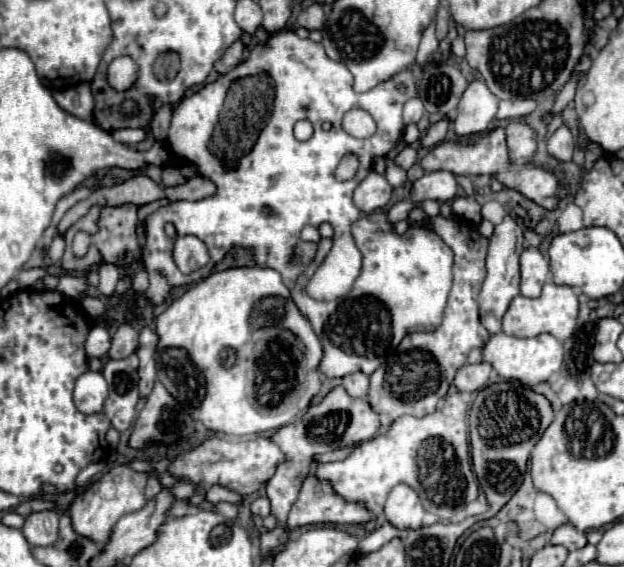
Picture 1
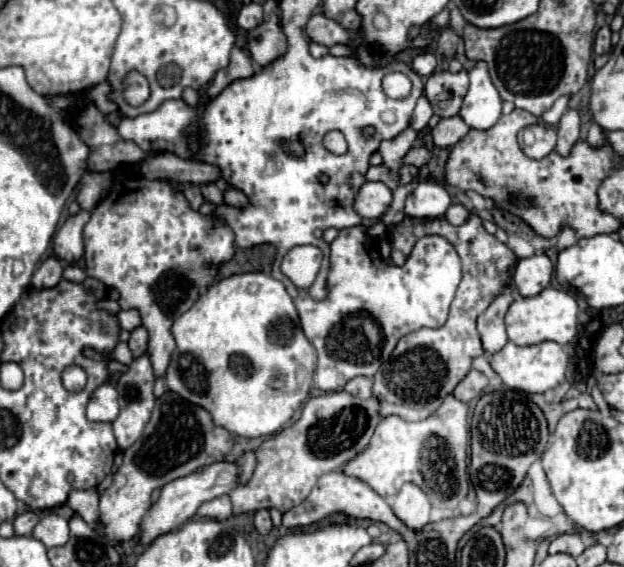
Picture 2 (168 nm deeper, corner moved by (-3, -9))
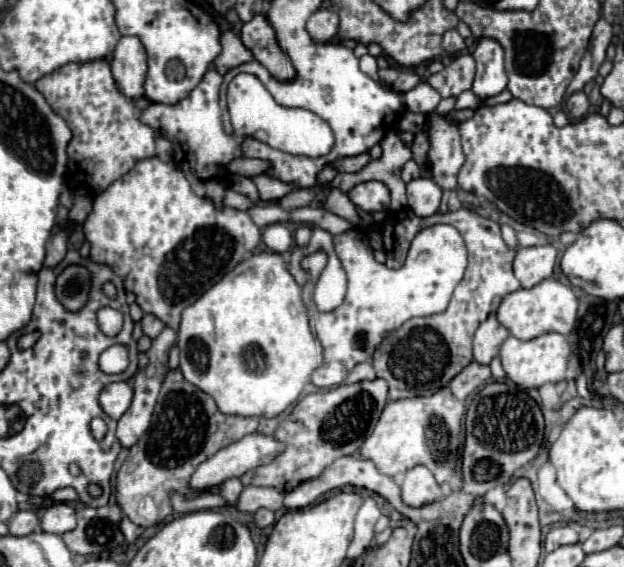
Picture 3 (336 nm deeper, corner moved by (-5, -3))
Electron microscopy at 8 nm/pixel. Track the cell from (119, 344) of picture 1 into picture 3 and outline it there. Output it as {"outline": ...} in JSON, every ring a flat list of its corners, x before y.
{"outline":[[145,314,143,320,141,320,141,324,143,324,145,336,149,336,149,338,157,338,157,336,161,334,163,326,165,326,165,324,163,324,159,318,155,318,153,314]]}

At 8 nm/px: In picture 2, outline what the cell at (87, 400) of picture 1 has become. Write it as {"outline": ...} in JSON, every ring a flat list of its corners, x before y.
{"outline":[[105,382,89,398,87,418,93,422,113,422,117,418,117,414,119,414,117,390,109,382]]}

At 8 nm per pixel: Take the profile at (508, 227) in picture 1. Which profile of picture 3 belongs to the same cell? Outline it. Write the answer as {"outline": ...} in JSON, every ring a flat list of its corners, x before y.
{"outline":[[489,314,489,318,475,332,473,360,479,364,491,364,491,360,499,354,499,346,507,340,507,336,509,330,497,322,495,314]]}

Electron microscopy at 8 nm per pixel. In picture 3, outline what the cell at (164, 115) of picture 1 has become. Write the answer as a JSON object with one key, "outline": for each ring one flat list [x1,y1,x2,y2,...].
{"outline":[[233,32,221,34,221,54,215,58,215,68,219,74,225,74,227,70,231,70,243,62,249,62,251,58,253,58,253,54,243,46,239,36,235,36]]}

